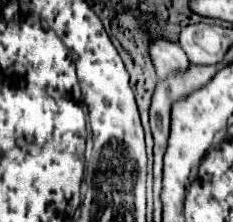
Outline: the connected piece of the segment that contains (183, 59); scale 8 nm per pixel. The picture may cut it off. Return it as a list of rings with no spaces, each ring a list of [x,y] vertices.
[[[156,39],[150,45],[150,55],[152,55],[152,63],[154,63],[156,73],[158,73],[160,79],[164,79],[172,73],[184,71],[190,65],[190,61],[188,61],[186,53],[182,51],[182,47],[172,43],[172,41],[166,41],[166,39],[162,39],[162,41]]]

